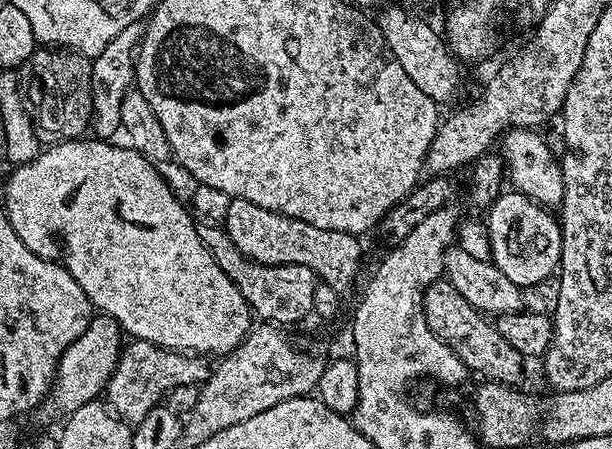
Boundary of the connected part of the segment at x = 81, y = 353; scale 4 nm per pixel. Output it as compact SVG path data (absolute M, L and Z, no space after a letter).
M98 313L91 319L89 326L63 352L55 372L55 380L46 399L36 408L36 417L43 422L64 419L75 413L91 400L98 399L105 391L107 382L116 369L123 349L123 331L118 322L108 315Z

